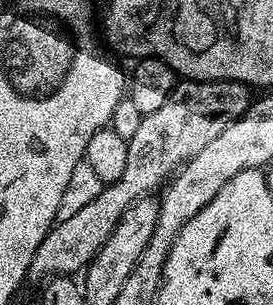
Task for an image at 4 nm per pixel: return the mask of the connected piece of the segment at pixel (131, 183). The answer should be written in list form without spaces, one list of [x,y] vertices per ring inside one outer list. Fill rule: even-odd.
[[[182,80],[181,82],[178,82],[173,93],[169,95],[168,100],[165,101],[164,104],[156,110],[156,112],[144,115],[140,124],[140,128],[138,128],[136,132],[133,133],[133,137],[127,140],[128,160],[125,161],[125,170],[123,173],[121,173],[121,177],[119,177],[117,181],[113,183],[106,184],[101,193],[99,193],[93,200],[89,201],[86,207],[80,209],[80,211],[78,211],[76,215],[72,216],[70,219],[65,219],[63,221],[58,220],[54,227],[51,227],[50,233],[46,235],[43,241],[41,241],[41,245],[37,247],[37,252],[34,253],[33,259],[32,261],[30,261],[29,269],[27,270],[28,280],[30,282],[37,281],[37,283],[43,283],[53,276],[72,276],[78,274],[79,272],[82,272],[88,266],[88,264],[91,263],[96,253],[100,251],[101,245],[103,245],[105,241],[109,239],[110,233],[113,231],[113,229],[116,228],[117,221],[121,219],[121,215],[125,213],[129,205],[135,203],[139,199],[146,198],[147,196],[154,194],[154,190],[159,185],[161,187],[169,178],[172,178],[178,172],[180,167],[183,166],[183,164],[195,157],[201,150],[205,149],[205,147],[209,145],[209,142],[213,141],[213,138],[217,137],[217,135],[220,134],[223,129],[227,128],[233,120],[243,115],[244,112],[247,111],[247,108],[250,107],[253,99],[252,94],[251,96],[249,94],[251,94],[251,91],[246,84],[233,82],[231,80]]]

